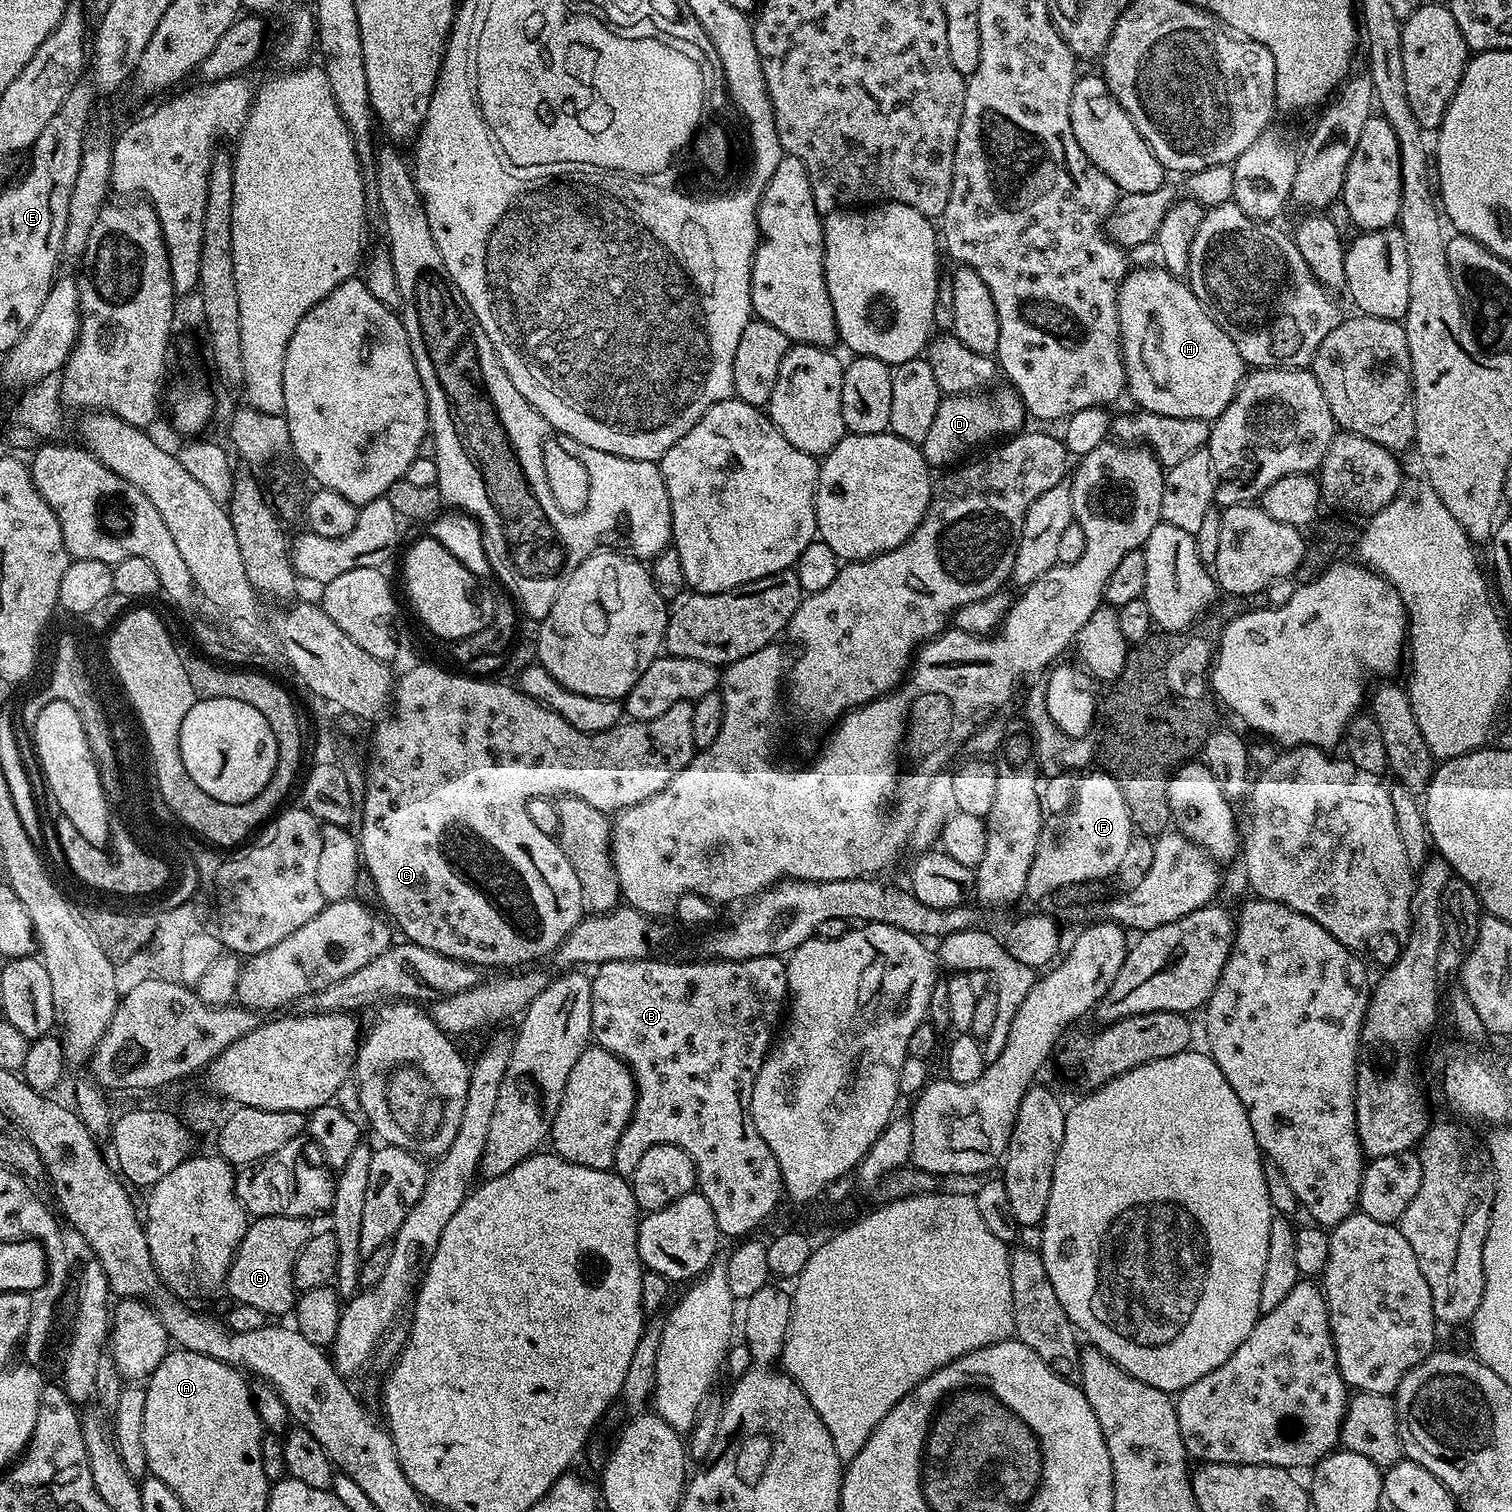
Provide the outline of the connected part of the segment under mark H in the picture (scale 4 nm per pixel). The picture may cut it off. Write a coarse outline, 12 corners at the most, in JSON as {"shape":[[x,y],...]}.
{"shape":[[1129,271],[1127,395],[1215,422],[1244,359],[1187,283]]}

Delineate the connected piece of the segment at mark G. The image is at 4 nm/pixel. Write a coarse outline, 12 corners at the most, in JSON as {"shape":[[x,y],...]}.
{"shape":[[257,1216],[226,1292],[268,1318],[295,1309],[302,1216]]}

